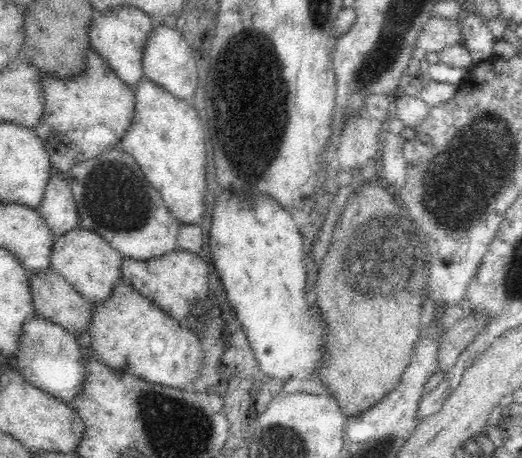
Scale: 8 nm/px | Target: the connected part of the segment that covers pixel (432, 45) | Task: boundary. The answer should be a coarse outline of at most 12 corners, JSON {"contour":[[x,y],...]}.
{"contour":[[432,16],[416,39],[427,53],[462,41],[461,22]]}

